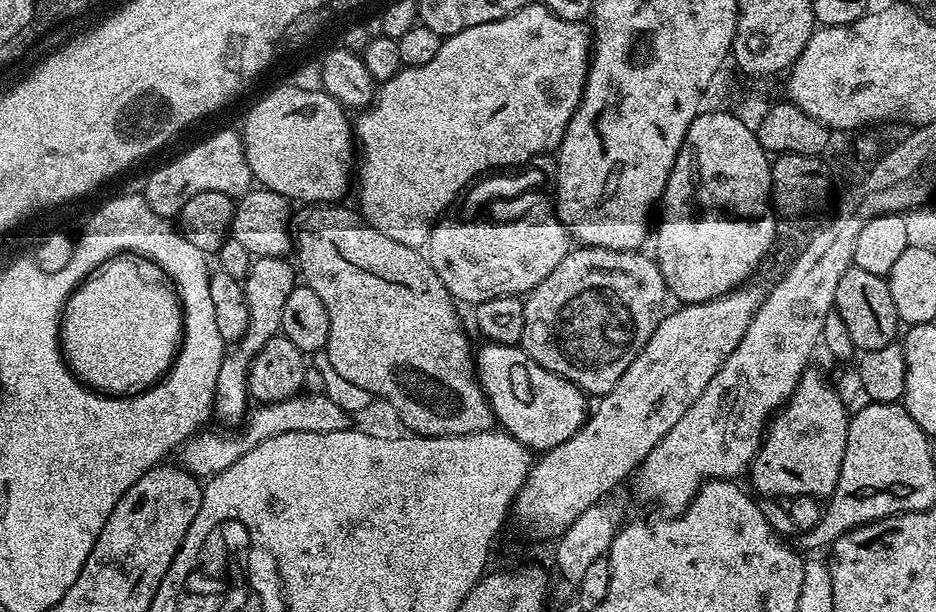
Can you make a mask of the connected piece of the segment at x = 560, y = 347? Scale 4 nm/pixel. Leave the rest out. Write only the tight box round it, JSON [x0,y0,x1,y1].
[520,247,666,398]

